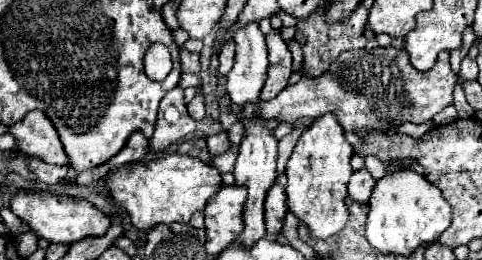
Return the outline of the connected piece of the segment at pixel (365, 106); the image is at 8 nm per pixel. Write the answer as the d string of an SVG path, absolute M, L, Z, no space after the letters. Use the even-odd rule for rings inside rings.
M375 47L353 49L341 53L329 69L319 77L302 76L299 83L289 85L275 99L261 101L261 115L267 119L277 117L281 121L297 121L301 117L319 117L335 113L345 131L355 133L385 133L401 123L425 123L435 113L453 103L453 87L457 83L455 73L449 67L449 51L441 51L437 63L429 71L417 71L405 49ZM317 99L329 101L329 105L311 105Z

